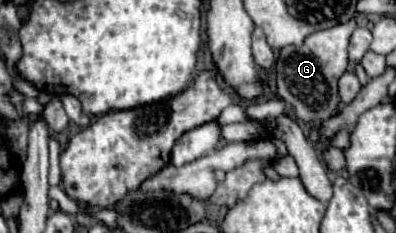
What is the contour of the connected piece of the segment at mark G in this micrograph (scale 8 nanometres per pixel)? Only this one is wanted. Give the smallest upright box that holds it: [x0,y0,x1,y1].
[276,18,356,126]

